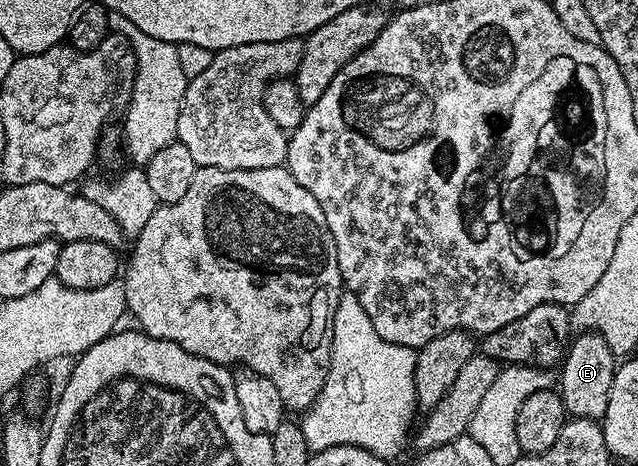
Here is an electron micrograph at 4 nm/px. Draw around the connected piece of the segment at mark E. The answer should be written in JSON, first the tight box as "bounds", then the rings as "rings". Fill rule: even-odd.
{"bounds":[557,332,617,420],"rings":[[[579,332],[570,339],[567,353],[563,356],[563,361],[558,367],[557,389],[561,400],[565,404],[568,415],[571,418],[594,418],[602,420],[605,416],[605,408],[609,408],[609,391],[613,388],[613,376],[617,365],[617,356],[609,348],[603,334],[594,332]]]}

